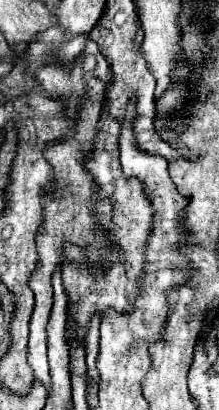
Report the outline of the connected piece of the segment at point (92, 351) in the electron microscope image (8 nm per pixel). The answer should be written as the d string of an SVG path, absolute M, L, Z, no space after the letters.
M93 315L91 323L89 323L89 331L87 331L85 351L87 351L87 375L91 379L99 379L99 373L97 373L97 367L95 367L97 353L99 353L99 323L101 323L101 319L97 315Z

